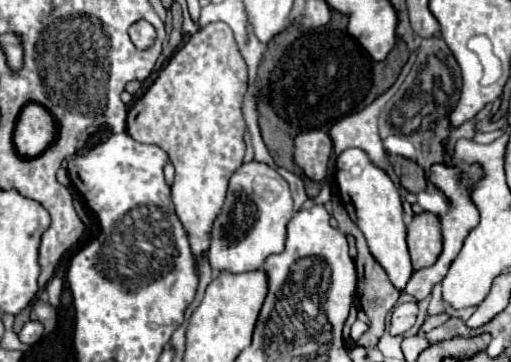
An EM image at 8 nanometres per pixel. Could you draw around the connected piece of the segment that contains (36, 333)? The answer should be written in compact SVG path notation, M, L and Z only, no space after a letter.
M29 320L19 332L19 340L23 344L29 344L29 346L37 344L41 340L41 336L43 336L43 324L37 320Z

